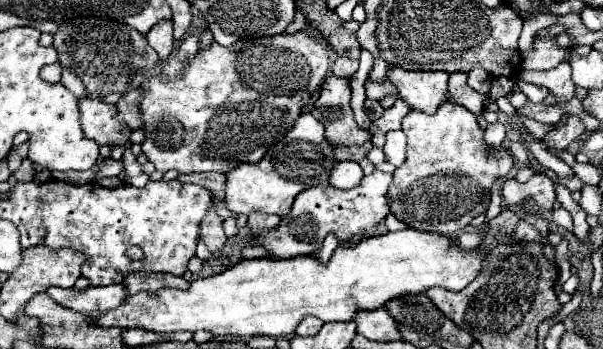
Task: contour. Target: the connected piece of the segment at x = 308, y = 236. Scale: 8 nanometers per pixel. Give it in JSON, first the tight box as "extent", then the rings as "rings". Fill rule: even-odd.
{"extent":[252,172,392,258],"rings":[[[372,172],[364,176],[360,186],[354,190],[338,190],[334,186],[314,186],[298,194],[294,206],[286,218],[282,218],[282,226],[274,230],[274,234],[266,234],[266,238],[254,238],[252,244],[264,246],[270,258],[294,258],[308,256],[320,250],[326,234],[334,234],[340,242],[346,242],[358,234],[366,234],[376,228],[388,216],[388,186],[392,182],[392,174]]]}

